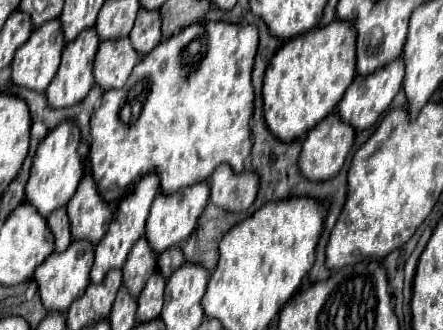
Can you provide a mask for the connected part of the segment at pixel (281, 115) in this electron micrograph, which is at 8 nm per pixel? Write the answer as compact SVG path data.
M334 20L304 36L288 40L270 60L264 74L264 120L274 138L292 142L332 112L356 76L356 30Z

